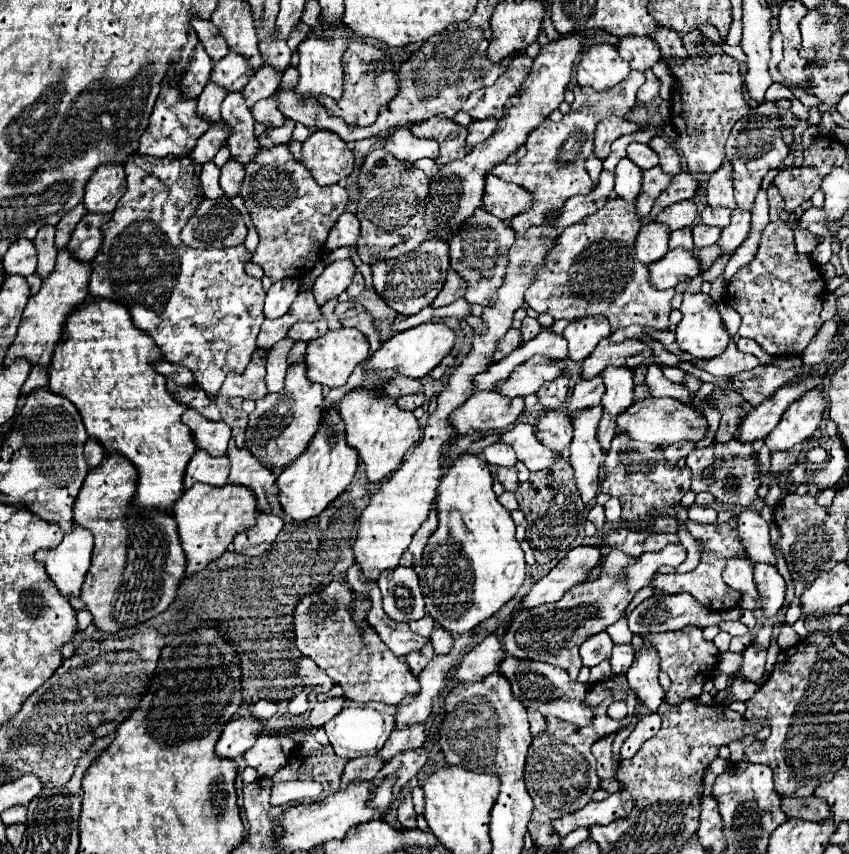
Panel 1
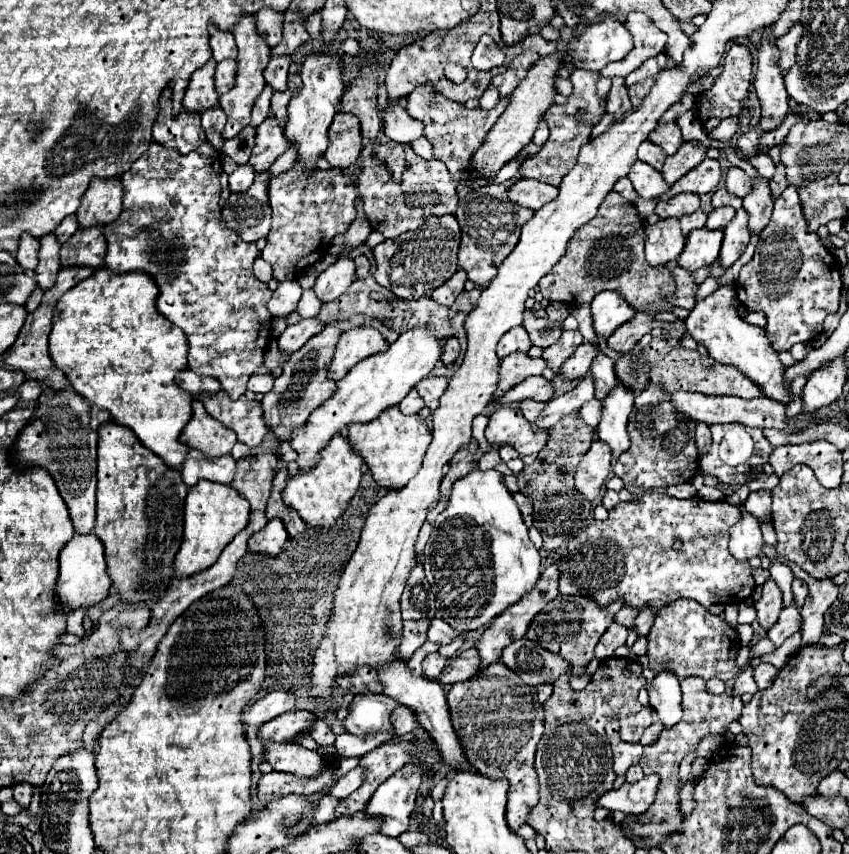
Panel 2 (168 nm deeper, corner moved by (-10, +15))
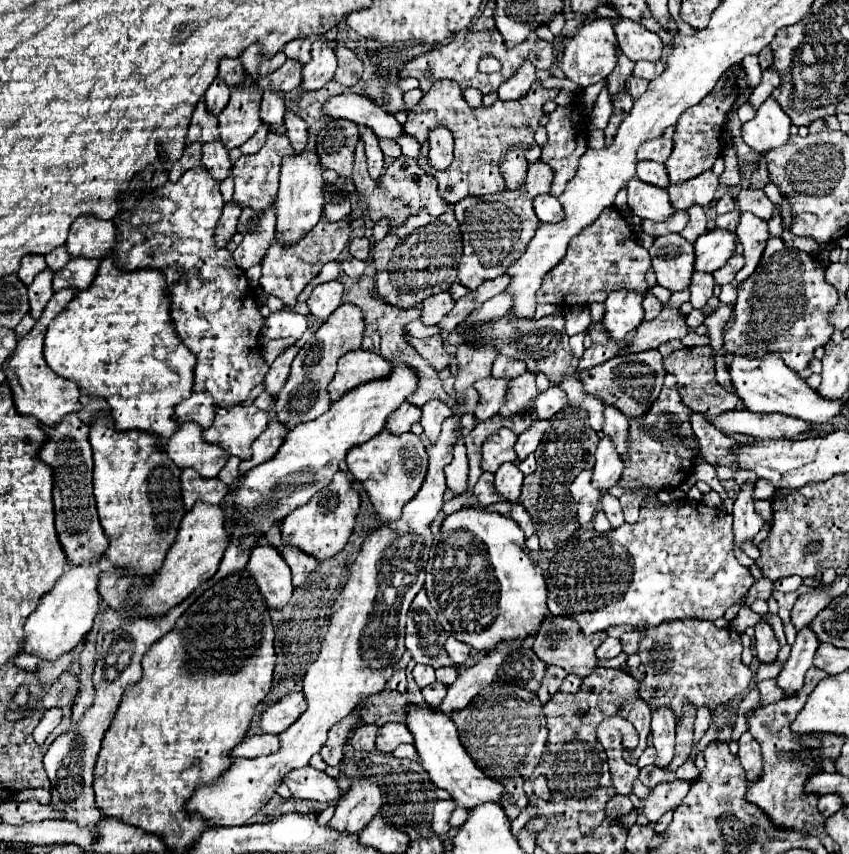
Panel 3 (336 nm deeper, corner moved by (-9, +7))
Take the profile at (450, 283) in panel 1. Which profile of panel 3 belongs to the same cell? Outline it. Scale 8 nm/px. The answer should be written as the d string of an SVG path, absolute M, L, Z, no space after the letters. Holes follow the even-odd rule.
M448 291L444 293L438 293L438 295L432 295L428 297L424 303L422 303L422 311L420 311L420 321L424 325L438 325L442 321L442 317L452 311L454 307L454 299L450 297Z

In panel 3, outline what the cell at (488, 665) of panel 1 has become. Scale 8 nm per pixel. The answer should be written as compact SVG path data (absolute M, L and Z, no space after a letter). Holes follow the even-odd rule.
M432 683L432 685L428 685L428 687L424 687L422 689L422 697L424 697L424 703L430 707L430 709L436 709L440 703L442 703L442 699L444 699L444 695L446 695L446 685L442 685L442 683Z

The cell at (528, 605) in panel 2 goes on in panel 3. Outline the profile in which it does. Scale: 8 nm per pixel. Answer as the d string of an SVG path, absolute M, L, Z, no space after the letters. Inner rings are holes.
M516 641L516 643L500 643L494 651L490 651L482 661L478 661L474 667L468 667L464 669L458 679L448 687L448 693L444 697L444 701L440 703L438 711L450 715L452 711L460 711L464 707L470 705L470 701L486 687L490 685L494 679L496 679L496 671L500 667L500 663L504 661L504 657L520 647L522 641Z

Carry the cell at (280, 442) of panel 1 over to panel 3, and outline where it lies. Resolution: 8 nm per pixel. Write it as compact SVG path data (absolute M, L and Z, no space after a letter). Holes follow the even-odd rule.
M342 303L322 323L322 327L316 333L312 333L312 337L300 347L300 353L294 357L290 377L274 403L276 415L288 429L294 429L300 423L312 421L328 411L330 397L326 387L336 373L336 363L344 353L360 349L362 339L364 339L364 315L360 307L352 303Z

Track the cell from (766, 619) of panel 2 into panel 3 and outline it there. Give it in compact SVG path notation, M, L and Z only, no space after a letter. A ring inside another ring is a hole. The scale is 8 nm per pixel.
M764 621L758 623L754 639L756 639L756 643L754 643L756 645L756 659L760 663L774 663L780 645L778 645L778 639L774 637L772 627L768 623L764 623Z

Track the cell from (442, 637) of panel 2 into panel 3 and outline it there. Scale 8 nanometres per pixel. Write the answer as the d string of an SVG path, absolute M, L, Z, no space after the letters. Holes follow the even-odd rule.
M448 637L448 641L446 641L446 651L448 651L448 655L458 663L458 665L462 665L466 659L468 659L468 655L470 655L470 647L468 645L464 645L462 641L456 641L454 637Z

